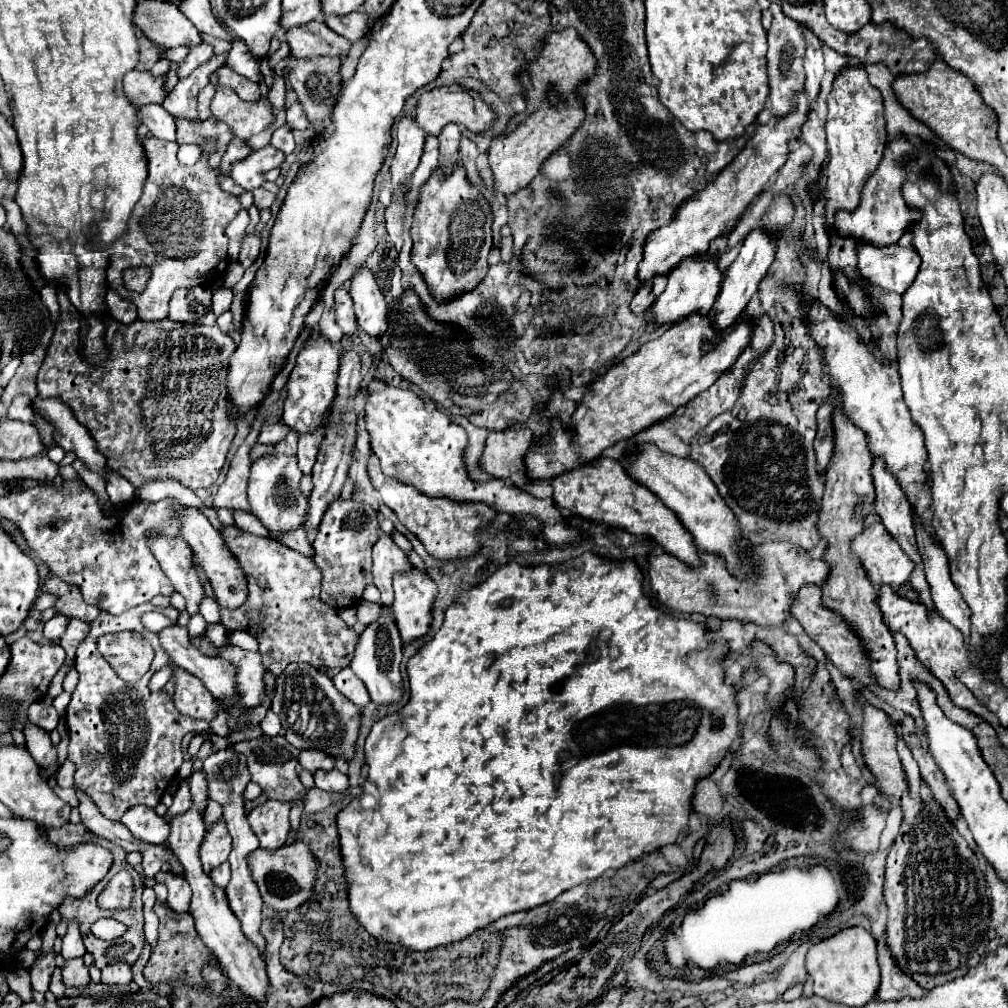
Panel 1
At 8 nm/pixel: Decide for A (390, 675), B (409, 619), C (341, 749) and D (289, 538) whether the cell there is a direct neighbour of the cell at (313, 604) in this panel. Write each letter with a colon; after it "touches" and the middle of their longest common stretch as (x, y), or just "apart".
A: touches (354, 649)
B: apart
C: touches (300, 662)
D: touches (291, 548)

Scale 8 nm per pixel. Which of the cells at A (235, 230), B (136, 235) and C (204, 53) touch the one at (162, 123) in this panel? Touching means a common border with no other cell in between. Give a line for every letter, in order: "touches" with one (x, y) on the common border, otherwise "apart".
A: apart
B: touches (161, 139)
C: apart

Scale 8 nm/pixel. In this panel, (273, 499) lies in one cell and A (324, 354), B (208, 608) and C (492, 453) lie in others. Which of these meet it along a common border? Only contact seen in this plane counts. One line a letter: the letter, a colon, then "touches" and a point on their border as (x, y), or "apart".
A: touches (293, 429)
B: apart
C: apart

